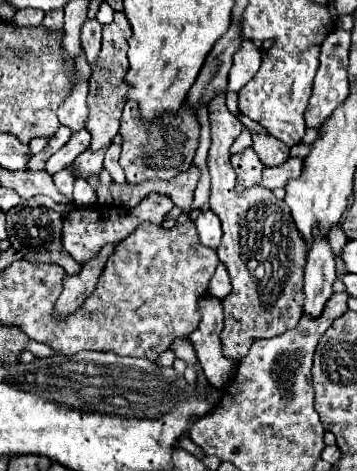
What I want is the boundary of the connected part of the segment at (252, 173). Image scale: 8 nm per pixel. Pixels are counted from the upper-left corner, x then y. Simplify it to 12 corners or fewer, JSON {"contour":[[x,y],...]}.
{"contour":[[247,147],[231,155],[237,181],[245,189],[259,185],[263,163]]}

